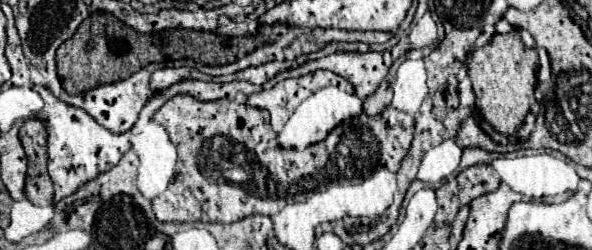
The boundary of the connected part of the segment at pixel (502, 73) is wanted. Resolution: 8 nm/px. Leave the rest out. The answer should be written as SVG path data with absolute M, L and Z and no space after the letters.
M519 31L507 33L507 35L493 35L493 39L481 47L475 49L471 61L469 61L469 77L473 81L473 91L475 91L475 105L479 109L479 113L483 115L483 119L487 123L491 123L495 127L495 131L503 133L503 135L515 135L517 129L523 125L525 115L529 113L531 105L535 103L535 83L537 83L537 53L535 49L529 49L523 45Z

